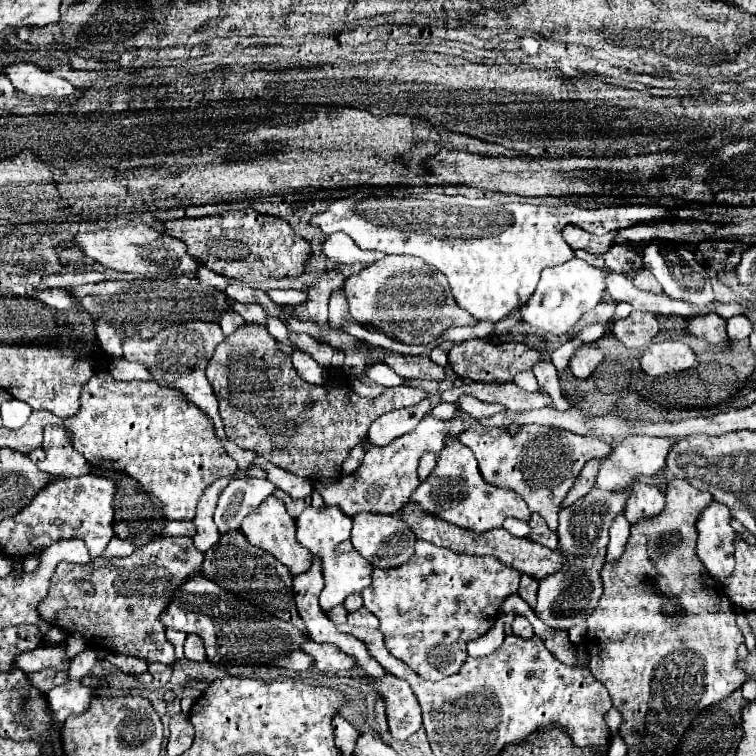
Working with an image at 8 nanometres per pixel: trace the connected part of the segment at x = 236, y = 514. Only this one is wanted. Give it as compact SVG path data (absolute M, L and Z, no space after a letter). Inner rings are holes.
M254 477L232 479L218 497L214 513L218 531L224 535L228 531L240 529L242 519L250 515L274 491L276 487L268 479L254 479Z

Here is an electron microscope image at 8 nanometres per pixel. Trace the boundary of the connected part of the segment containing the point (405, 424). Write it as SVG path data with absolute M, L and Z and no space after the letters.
M424 399L418 405L384 413L382 417L376 419L376 423L370 425L368 441L374 445L388 445L396 437L412 431L428 415L428 411L430 411L430 399Z

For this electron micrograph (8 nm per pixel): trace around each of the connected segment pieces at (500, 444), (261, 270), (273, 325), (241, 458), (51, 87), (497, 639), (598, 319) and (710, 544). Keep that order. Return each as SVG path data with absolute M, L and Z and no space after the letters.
M466 413L462 419L466 421L466 431L460 435L460 441L474 451L484 481L516 491L528 503L530 511L536 511L546 519L552 531L558 529L558 511L562 509L564 497L580 475L582 465L596 457L602 459L612 451L610 445L596 437L582 437L564 429L524 425L510 435L510 431L500 427L482 427Z
M254 209L226 211L222 215L200 219L174 219L164 223L166 233L180 237L188 245L188 253L204 267L244 283L260 283L268 279L296 279L310 265L310 243L294 233L288 221L280 217L260 215Z
M268 317L268 333L270 333L272 337L276 337L282 345L292 347L292 343L290 343L290 339L288 339L290 329L288 329L282 321L278 321L278 319L274 319L274 317Z
M186 321L186 323L170 323L168 327L160 329L154 337L144 339L140 333L132 333L132 335L124 335L122 337L122 349L124 349L124 359L126 361L136 361L136 363L144 363L144 367L152 373L152 379L160 385L160 387L172 387L182 391L188 401L192 401L200 411L204 411L208 415L208 419L212 421L214 433L220 439L222 447L226 449L226 453L230 457L236 459L238 469L244 471L248 467L254 467L254 451L244 451L240 449L232 439L226 437L224 433L224 425L222 419L218 415L218 401L216 395L206 379L206 365L216 349L218 343L224 341L222 329L218 323L210 323L210 321Z
M18 63L6 67L6 77L20 93L28 97L68 99L76 91L76 87L70 81L60 79L32 63Z
M498 619L486 635L468 643L468 655L470 657L486 657L492 651L496 651L496 647L500 647L502 641L504 641L504 623Z
M600 303L594 311L590 311L586 317L582 317L578 323L576 323L576 327L574 327L574 335L582 329L582 327L586 327L586 325L594 325L594 323L606 323L610 317L612 317L612 313L614 313L614 309L616 309L616 305L606 305L606 303Z
M712 501L700 515L698 527L698 547L696 553L710 575L724 581L734 569L734 535L730 527L730 511Z

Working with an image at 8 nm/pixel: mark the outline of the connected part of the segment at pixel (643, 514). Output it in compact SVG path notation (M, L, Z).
M636 481L632 485L632 495L628 499L624 515L626 515L626 521L634 525L640 519L650 519L660 515L662 509L664 509L664 495L656 487L642 485Z

